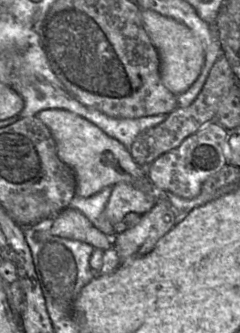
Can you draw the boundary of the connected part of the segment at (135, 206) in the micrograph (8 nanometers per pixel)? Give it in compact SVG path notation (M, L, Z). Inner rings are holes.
M124 182L112 186L112 192L104 214L96 222L96 228L107 236L116 236L114 226L129 213L144 214L151 210L156 199Z

